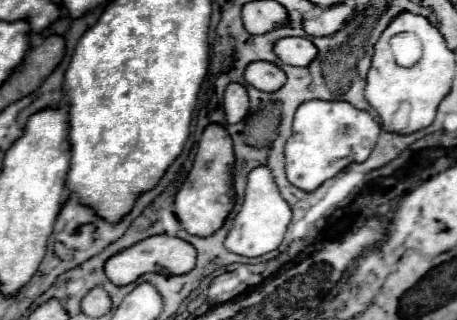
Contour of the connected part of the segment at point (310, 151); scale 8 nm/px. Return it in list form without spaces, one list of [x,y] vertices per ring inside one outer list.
[[[308,100],[298,106],[292,136],[286,142],[286,178],[304,192],[318,190],[328,178],[334,178],[350,164],[364,162],[378,142],[380,126],[364,110],[348,102]]]

